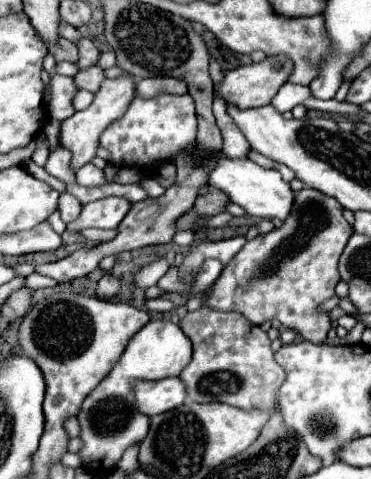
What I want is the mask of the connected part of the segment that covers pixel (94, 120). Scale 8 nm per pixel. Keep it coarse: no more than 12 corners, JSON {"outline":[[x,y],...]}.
{"outline":[[134,78],[104,80],[94,102],[64,120],[72,170],[90,164],[100,134],[122,118]]}

